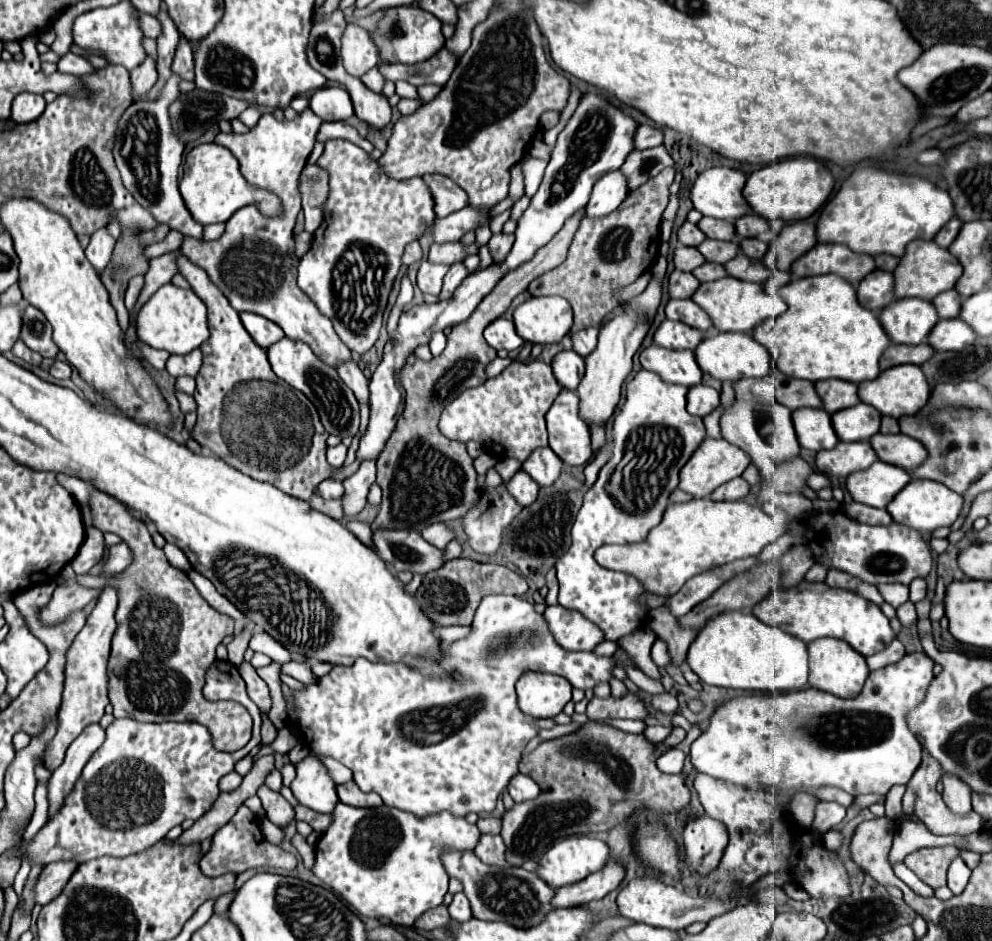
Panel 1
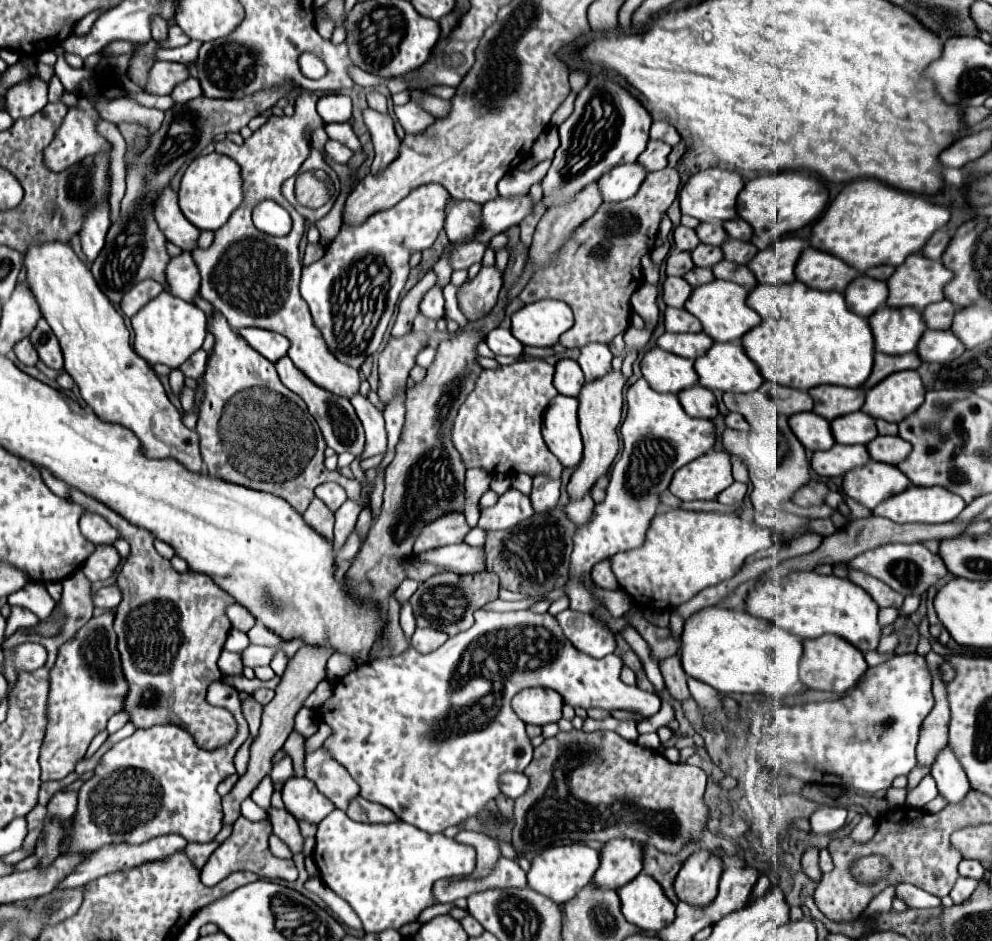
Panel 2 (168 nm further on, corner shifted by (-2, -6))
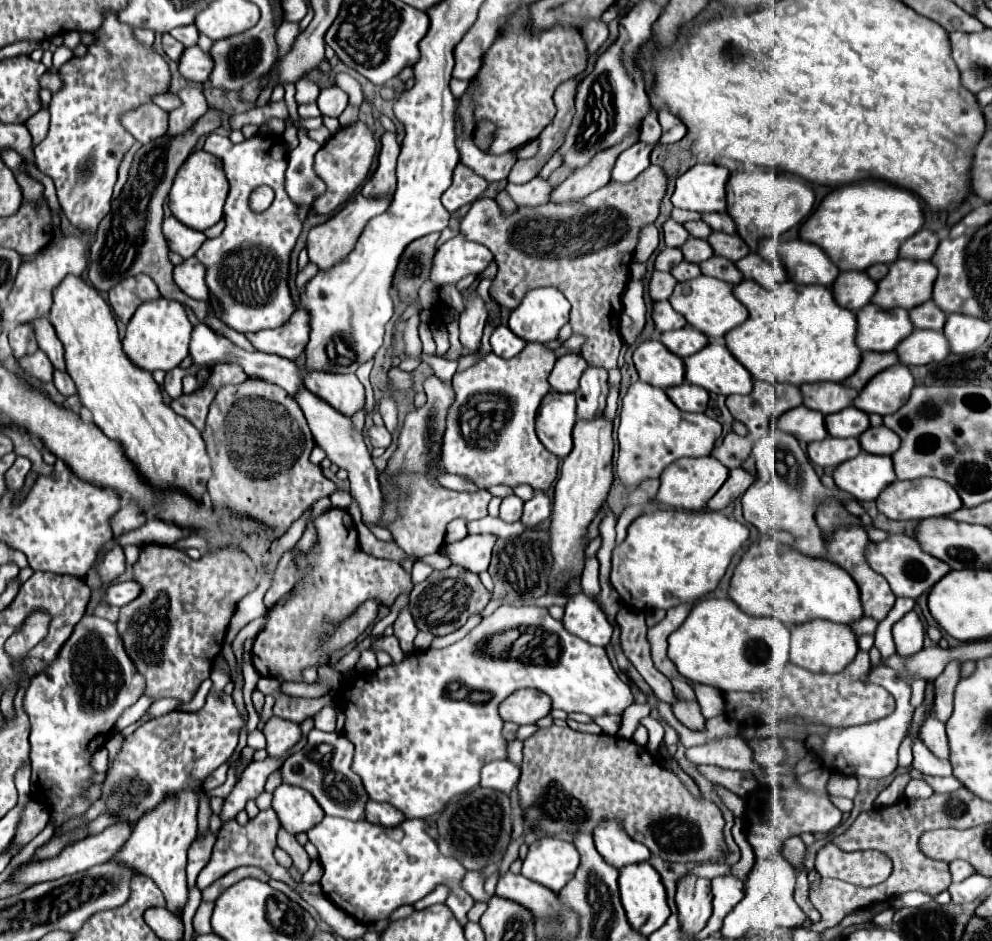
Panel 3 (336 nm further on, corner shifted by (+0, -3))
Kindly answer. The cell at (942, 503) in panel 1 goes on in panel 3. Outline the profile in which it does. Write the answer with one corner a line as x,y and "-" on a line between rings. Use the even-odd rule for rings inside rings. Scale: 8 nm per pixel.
935,477
915,479
915,481
895,481
893,485
889,485
881,491
881,495
877,497
875,503
877,503
879,513
883,513
889,519
897,519
897,521
903,521
903,519
921,521
921,519
929,519
929,517
943,517
943,515
949,515
963,507
955,489
949,483
935,479

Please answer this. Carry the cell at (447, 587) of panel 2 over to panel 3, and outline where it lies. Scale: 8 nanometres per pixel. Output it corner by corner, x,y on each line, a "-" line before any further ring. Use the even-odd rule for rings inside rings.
453,565
445,571
433,571
423,583
417,583
413,587
409,611
417,623
417,629
429,631
433,635
449,635
463,627
471,613
483,611
489,599
491,593
485,589
479,575

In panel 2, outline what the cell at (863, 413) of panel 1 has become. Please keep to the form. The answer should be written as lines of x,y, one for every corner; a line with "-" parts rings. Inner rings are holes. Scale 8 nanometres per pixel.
861,410
831,420
831,430
839,444
867,444
877,436
875,420

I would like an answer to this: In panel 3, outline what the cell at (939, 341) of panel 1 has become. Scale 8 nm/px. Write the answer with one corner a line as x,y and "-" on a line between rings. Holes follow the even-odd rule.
915,329
913,337
907,337
897,347
901,353
901,363
905,365
927,365
933,361
943,361
949,357
949,341
941,331
931,329

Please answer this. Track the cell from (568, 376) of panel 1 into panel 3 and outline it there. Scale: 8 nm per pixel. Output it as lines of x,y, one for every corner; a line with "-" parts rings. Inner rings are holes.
567,353
557,359
551,375
549,385
557,393
573,393
579,385
579,377
585,371
585,359
577,353

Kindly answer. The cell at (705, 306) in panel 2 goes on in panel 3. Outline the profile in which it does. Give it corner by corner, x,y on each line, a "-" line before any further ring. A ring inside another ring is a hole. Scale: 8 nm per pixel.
701,275
697,279
679,283
675,287
673,295
669,297
669,303
673,305
675,311
685,315
685,319
687,319
687,323
691,327
699,329
701,333
705,333
713,341
723,339
725,333
729,333
737,325
745,323
745,319
747,319
747,309
733,295
733,285
727,283
727,281
719,281
719,279
707,277
707,275

